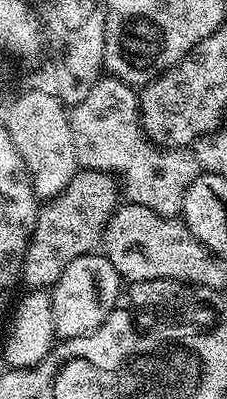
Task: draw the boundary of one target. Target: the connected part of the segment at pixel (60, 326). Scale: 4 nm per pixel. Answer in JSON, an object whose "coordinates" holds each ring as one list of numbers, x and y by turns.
{"coordinates":[[97,252,78,256,58,276,55,286,51,287,52,312,57,339,77,338,94,332,117,309,119,298,122,298,122,279,103,253]]}

